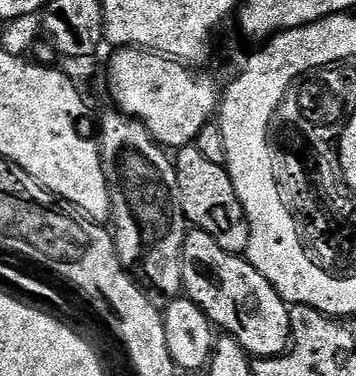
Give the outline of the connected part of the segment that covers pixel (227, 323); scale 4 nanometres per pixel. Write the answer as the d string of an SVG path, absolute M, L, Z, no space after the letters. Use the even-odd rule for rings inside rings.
M190 228L181 247L181 284L190 301L195 302L222 334L234 337L250 358L277 357L286 352L293 332L289 326L290 306L275 291L275 287L244 256L223 251L211 235L202 229Z

